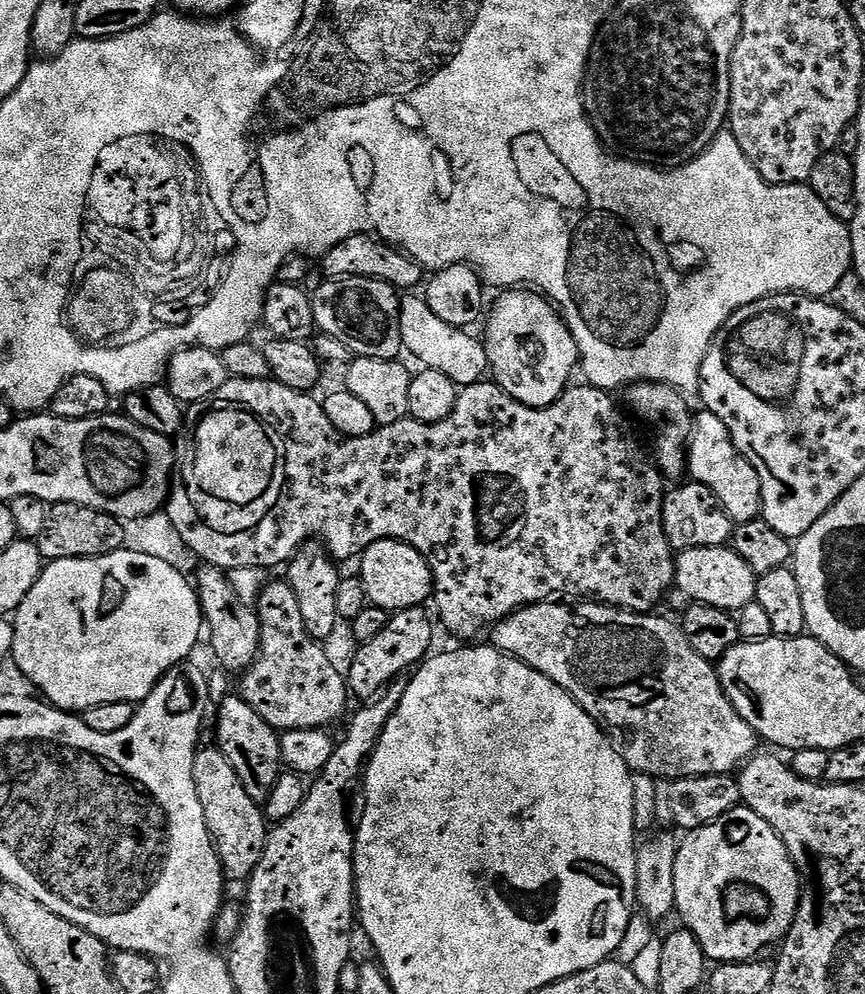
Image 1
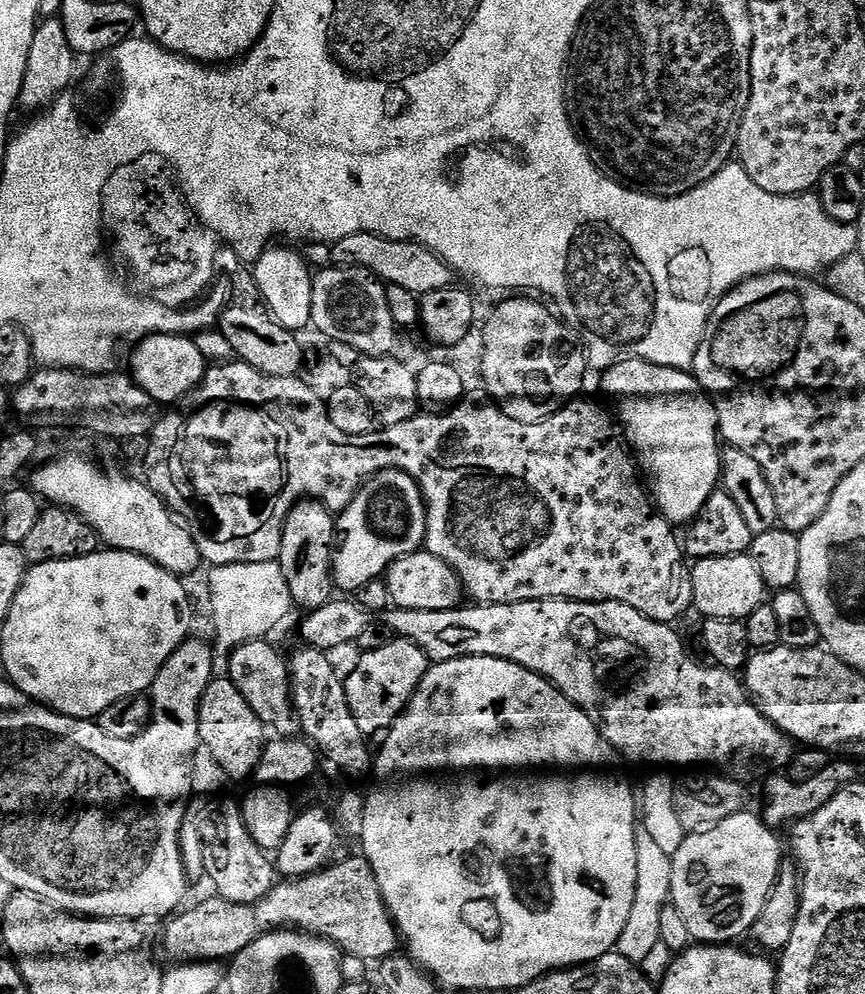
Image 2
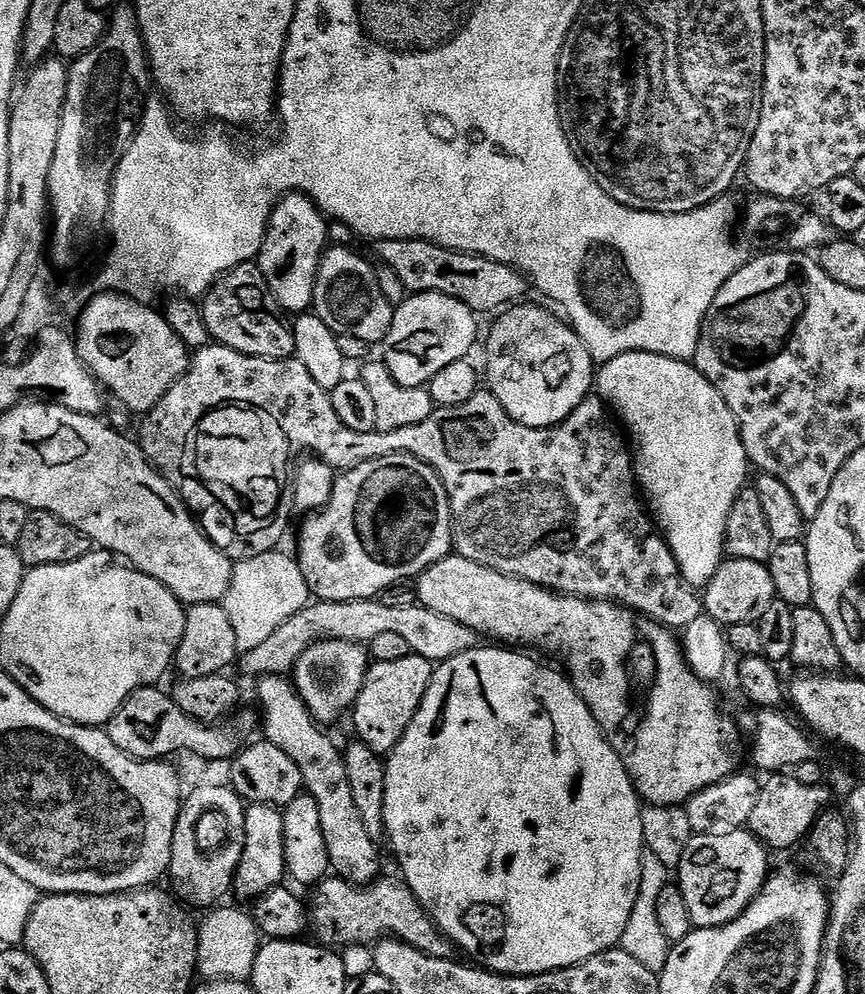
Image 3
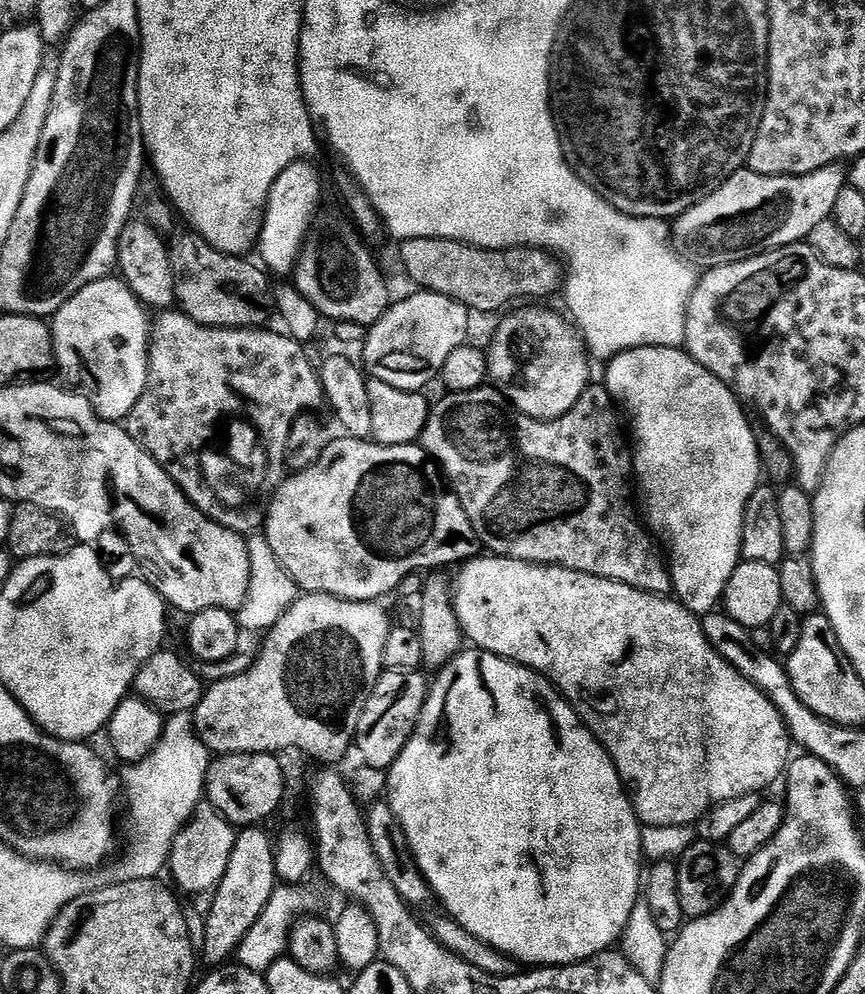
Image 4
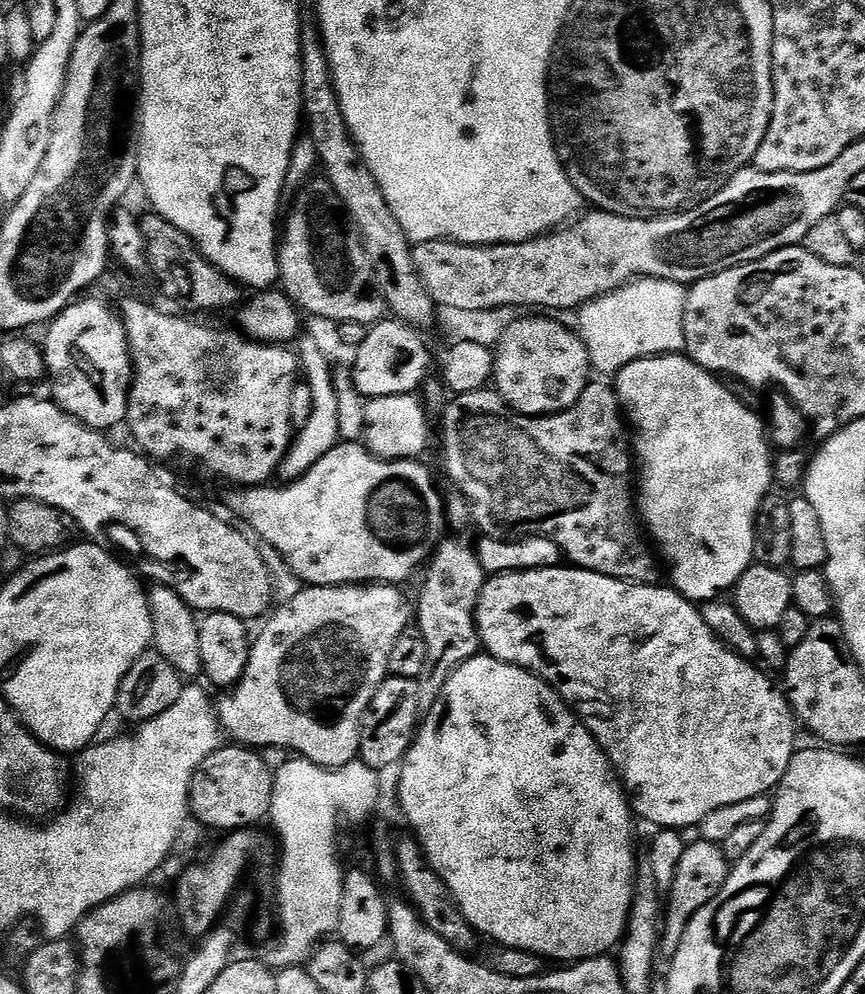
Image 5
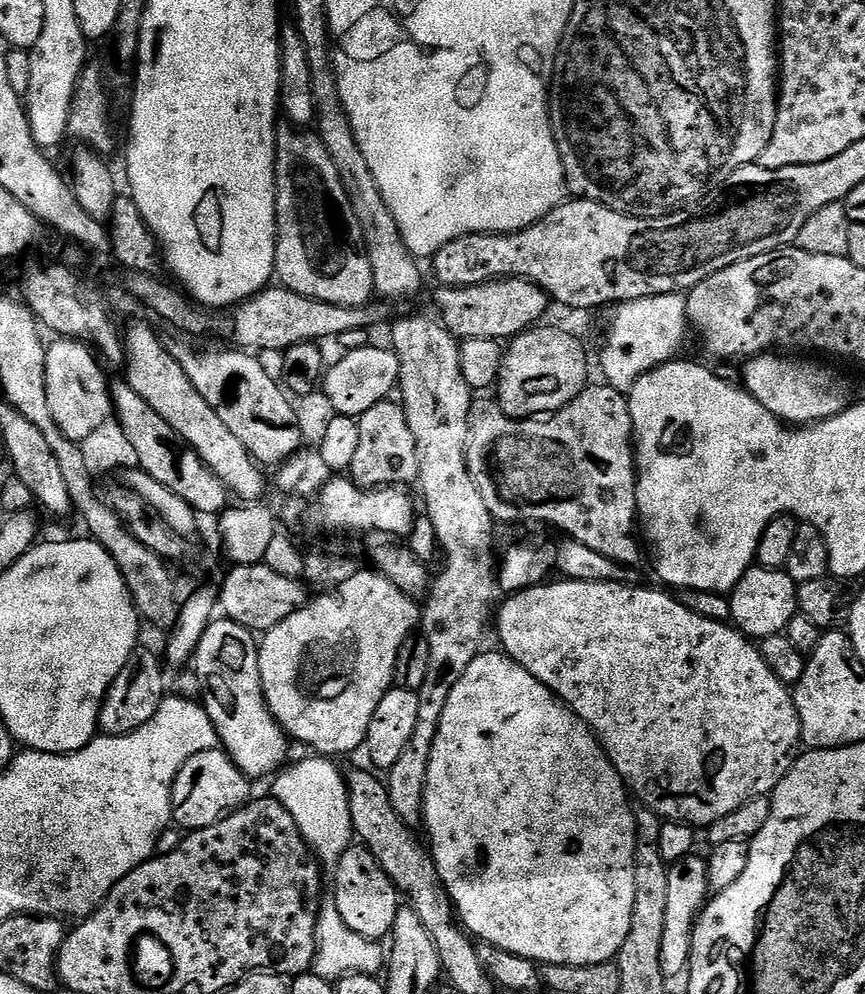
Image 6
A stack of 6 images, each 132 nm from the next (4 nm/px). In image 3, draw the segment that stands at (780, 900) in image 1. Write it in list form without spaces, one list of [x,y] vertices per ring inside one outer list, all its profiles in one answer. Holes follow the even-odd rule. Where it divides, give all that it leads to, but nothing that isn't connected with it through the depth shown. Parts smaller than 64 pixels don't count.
[[[747,830],[721,836],[693,835],[692,840],[685,846],[678,867],[680,873],[678,886],[686,898],[686,906],[690,910],[693,925],[696,928],[717,928],[738,919],[764,888],[764,881],[770,875],[768,855],[770,852],[766,845]]]

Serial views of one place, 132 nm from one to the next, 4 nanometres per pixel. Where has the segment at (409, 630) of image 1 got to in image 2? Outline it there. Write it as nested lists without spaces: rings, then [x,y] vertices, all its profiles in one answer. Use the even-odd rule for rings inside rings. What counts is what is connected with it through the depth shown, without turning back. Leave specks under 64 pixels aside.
[[[397,638],[391,640],[379,650],[362,652],[361,661],[355,667],[354,673],[344,677],[344,689],[346,690],[346,702],[350,702],[350,714],[354,714],[354,722],[358,722],[358,730],[362,730],[365,736],[375,737],[375,732],[387,733],[399,721],[402,713],[412,701],[412,695],[418,690],[422,678],[428,672],[430,661],[427,654],[412,640]]]

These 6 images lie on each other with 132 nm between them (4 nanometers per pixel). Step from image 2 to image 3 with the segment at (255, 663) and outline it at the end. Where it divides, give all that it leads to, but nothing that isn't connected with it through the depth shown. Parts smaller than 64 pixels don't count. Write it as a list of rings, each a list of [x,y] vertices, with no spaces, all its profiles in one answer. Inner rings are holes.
[[[287,675],[261,676],[256,688],[256,696],[264,707],[264,732],[263,739],[269,740],[278,750],[286,750],[294,762],[302,770],[304,787],[306,792],[318,802],[318,809],[321,811],[322,835],[325,838],[326,850],[329,851],[331,860],[331,871],[337,877],[349,880],[351,884],[371,884],[373,880],[381,875],[380,852],[377,841],[370,838],[370,830],[366,830],[366,822],[362,814],[358,814],[358,806],[354,806],[354,790],[350,790],[350,778],[346,774],[344,765],[344,752],[330,737],[325,729],[314,719],[312,711],[306,706],[301,698],[300,691],[295,683]]]

